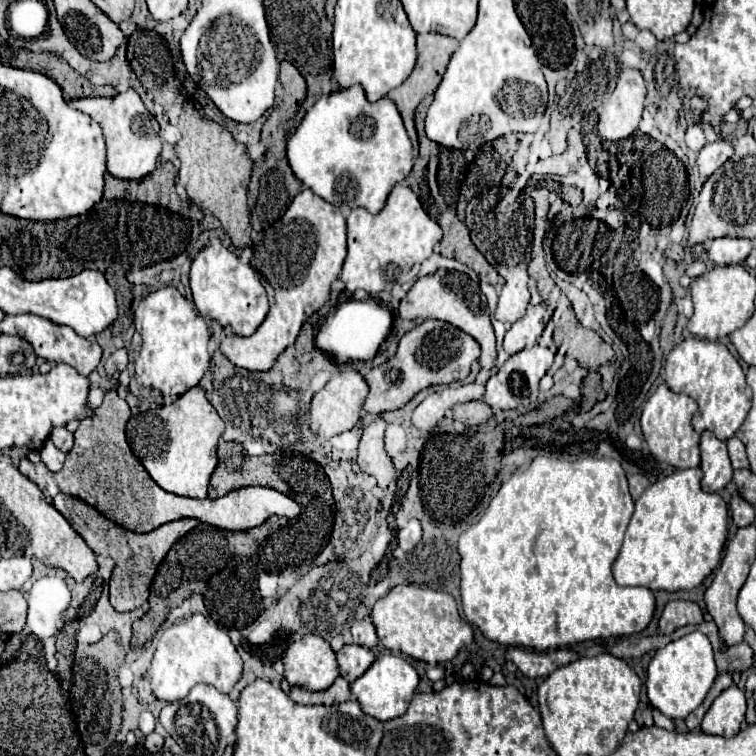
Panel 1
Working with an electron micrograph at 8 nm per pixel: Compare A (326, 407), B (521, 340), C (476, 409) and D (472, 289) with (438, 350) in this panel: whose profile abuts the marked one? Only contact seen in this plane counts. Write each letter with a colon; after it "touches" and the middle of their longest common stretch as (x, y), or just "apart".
A: touches (367, 393)
B: apart
C: apart
D: touches (457, 328)

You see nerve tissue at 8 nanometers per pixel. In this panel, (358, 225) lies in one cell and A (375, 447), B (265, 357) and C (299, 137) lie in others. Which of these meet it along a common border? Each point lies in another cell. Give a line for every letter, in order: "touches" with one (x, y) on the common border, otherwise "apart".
A: apart
B: touches (346, 244)
C: touches (383, 205)

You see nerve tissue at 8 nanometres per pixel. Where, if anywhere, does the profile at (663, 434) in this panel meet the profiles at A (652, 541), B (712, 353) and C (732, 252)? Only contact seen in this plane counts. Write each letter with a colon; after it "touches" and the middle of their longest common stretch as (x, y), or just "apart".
A: touches (687, 468)
B: touches (691, 398)
C: apart

